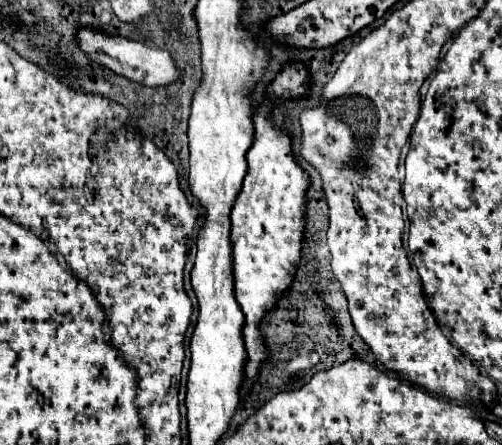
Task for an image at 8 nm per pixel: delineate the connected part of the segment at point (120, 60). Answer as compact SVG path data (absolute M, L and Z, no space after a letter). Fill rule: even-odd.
M82 28L82 32L78 32L78 42L80 42L80 48L92 60L96 60L98 64L108 66L116 74L122 74L144 86L152 86L152 88L168 86L168 84L174 84L182 76L182 72L176 68L172 54L164 48L152 48L152 46L146 46L142 42L132 42L122 36L106 36L106 34L88 30L88 28Z

